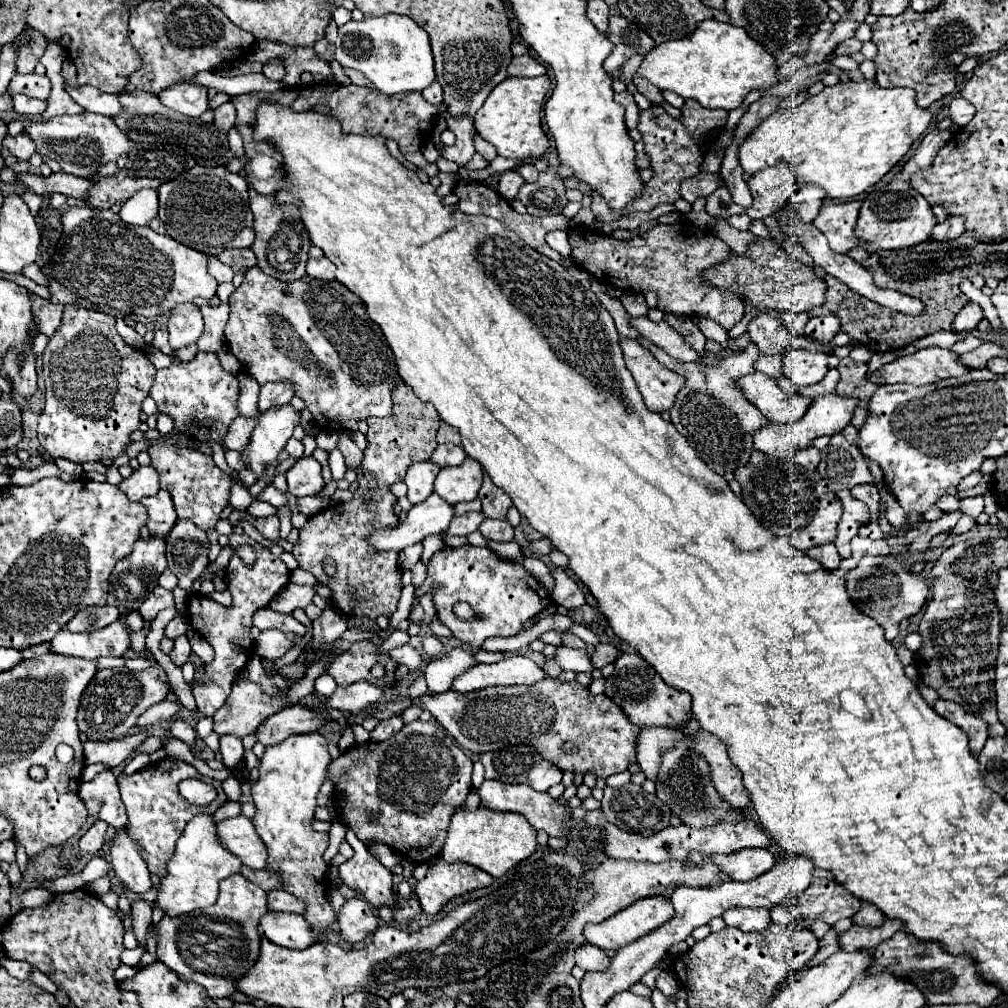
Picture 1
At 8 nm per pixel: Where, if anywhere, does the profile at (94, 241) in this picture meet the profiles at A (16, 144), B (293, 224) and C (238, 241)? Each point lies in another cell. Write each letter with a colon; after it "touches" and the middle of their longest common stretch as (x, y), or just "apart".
A: apart
B: apart
C: touches (186, 245)

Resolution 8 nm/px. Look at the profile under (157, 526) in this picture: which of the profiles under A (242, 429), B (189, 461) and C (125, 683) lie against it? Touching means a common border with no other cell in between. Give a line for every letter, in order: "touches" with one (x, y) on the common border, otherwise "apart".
A: apart
B: touches (172, 501)
C: apart

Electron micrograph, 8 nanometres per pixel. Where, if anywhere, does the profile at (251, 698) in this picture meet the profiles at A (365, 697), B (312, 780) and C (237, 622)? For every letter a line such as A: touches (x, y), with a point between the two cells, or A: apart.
A: apart
B: apart
C: touches (227, 696)

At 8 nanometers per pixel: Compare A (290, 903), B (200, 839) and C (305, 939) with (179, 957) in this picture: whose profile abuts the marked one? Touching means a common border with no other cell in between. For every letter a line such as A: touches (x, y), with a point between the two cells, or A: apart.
A: touches (267, 901)
B: touches (209, 905)
C: touches (259, 921)

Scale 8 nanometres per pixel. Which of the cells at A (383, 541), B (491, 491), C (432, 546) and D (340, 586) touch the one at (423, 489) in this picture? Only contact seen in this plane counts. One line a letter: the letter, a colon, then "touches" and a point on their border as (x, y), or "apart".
A: touches (423, 499)
B: apart
C: apart
D: touches (413, 463)

